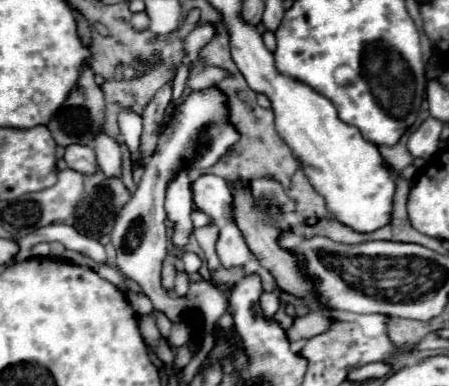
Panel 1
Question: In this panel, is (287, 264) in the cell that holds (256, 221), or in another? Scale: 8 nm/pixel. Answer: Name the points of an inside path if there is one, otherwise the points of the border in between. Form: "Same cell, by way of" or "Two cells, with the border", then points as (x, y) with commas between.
Same cell, by way of (268, 243)

